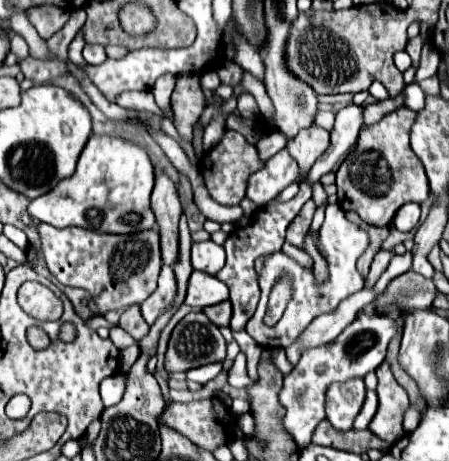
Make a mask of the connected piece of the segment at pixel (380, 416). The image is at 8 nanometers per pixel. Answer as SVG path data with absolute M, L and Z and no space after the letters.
M384 361L376 369L376 375L378 375L376 393L378 393L380 405L378 405L378 411L376 411L374 419L370 421L368 429L376 437L380 437L382 441L388 441L392 445L404 435L402 417L404 417L404 411L408 409L410 401L408 401L406 389L396 383L388 361Z

